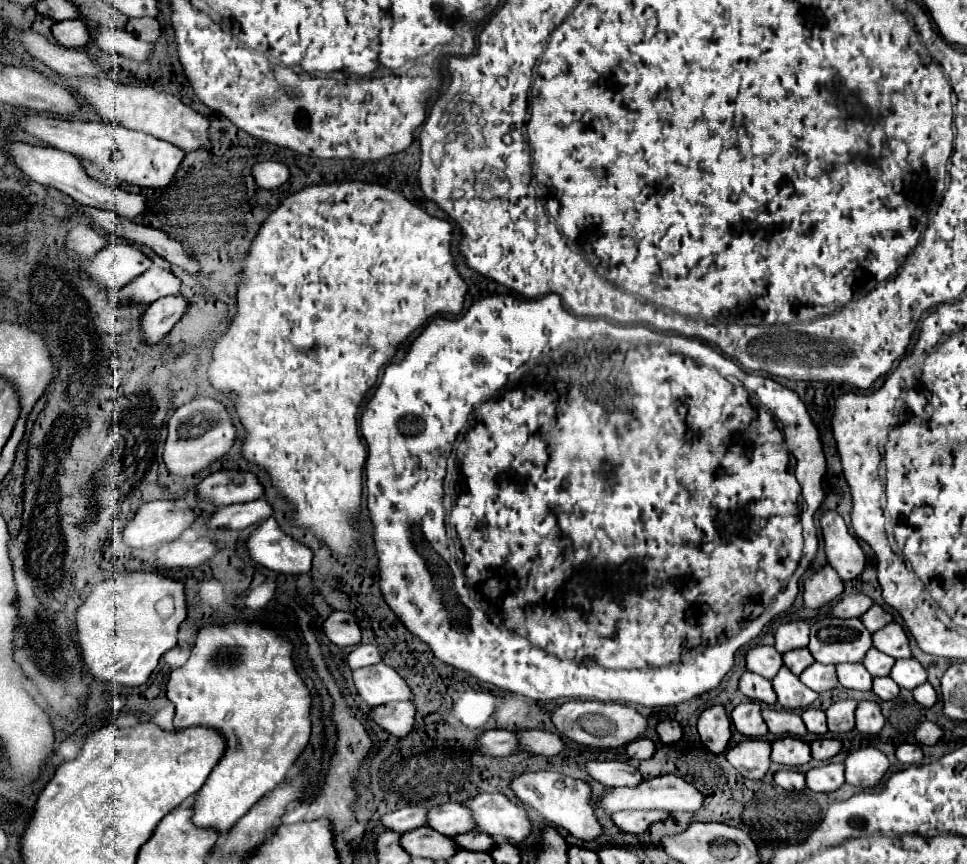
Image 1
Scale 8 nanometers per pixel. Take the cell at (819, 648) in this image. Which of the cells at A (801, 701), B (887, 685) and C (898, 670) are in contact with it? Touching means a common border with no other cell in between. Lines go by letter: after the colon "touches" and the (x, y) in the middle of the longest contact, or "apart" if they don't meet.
A: apart
B: apart
C: apart

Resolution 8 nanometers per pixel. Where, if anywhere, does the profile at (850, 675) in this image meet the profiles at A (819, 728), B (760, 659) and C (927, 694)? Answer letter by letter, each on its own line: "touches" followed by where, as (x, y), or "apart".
A: apart
B: apart
C: apart

